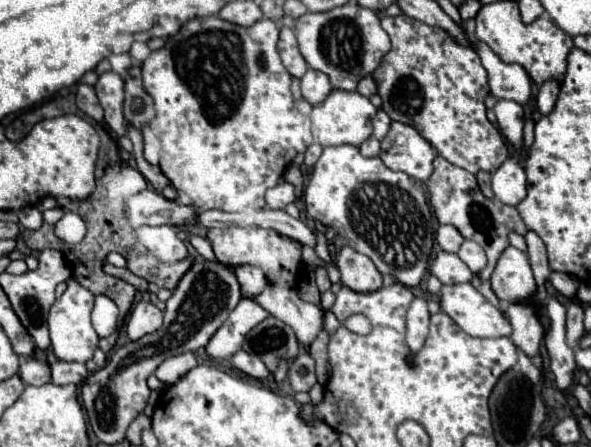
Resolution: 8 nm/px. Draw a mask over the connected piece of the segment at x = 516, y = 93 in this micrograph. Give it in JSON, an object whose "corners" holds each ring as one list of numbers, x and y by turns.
{"corners":[[469,19,464,24,467,36,470,36,472,46,480,54,482,66,488,70,488,82,490,82,490,94,504,100,514,100,518,104,526,104,532,94,532,82,518,64,506,64,502,62,484,42,475,37,475,19]]}

